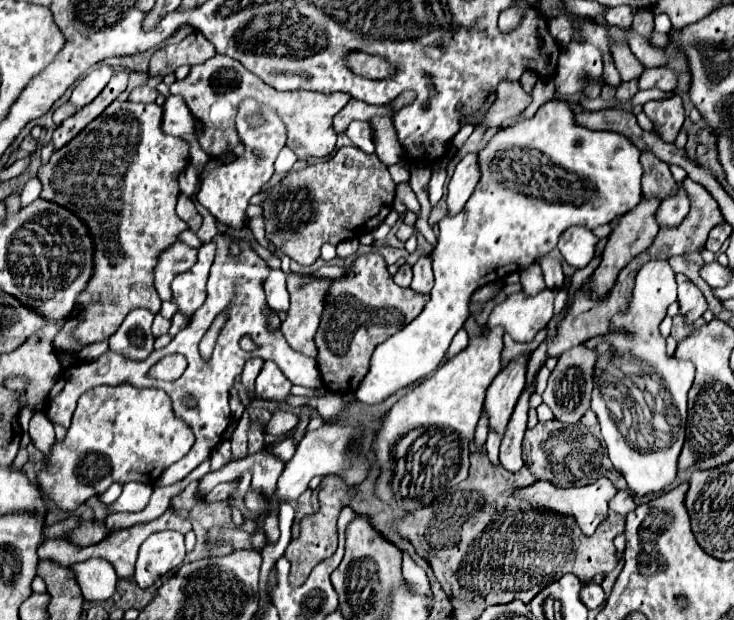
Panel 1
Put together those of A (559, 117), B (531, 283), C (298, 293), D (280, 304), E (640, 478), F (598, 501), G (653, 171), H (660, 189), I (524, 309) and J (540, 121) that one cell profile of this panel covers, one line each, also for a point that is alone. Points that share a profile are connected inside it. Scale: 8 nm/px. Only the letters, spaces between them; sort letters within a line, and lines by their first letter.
A J
B
C
D
E
F
G H
I

